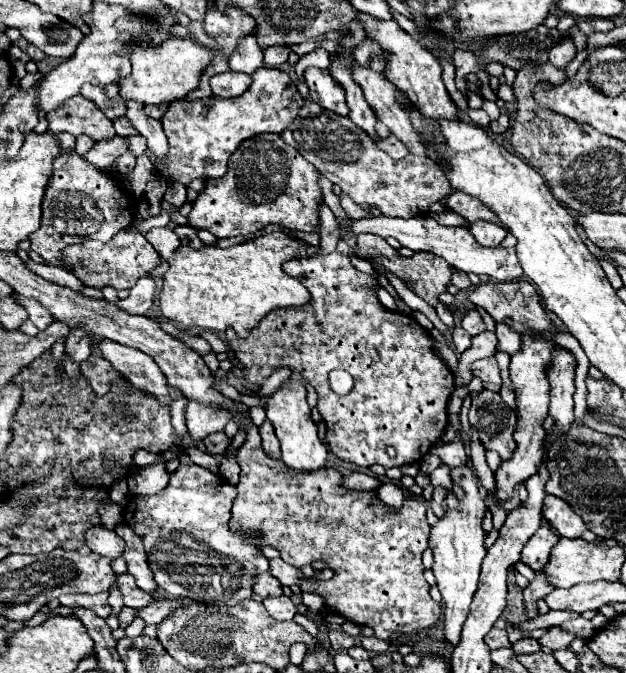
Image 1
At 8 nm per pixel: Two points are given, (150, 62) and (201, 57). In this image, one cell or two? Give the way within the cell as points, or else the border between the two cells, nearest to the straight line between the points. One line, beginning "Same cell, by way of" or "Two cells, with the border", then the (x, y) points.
Same cell, by way of (175, 60)

